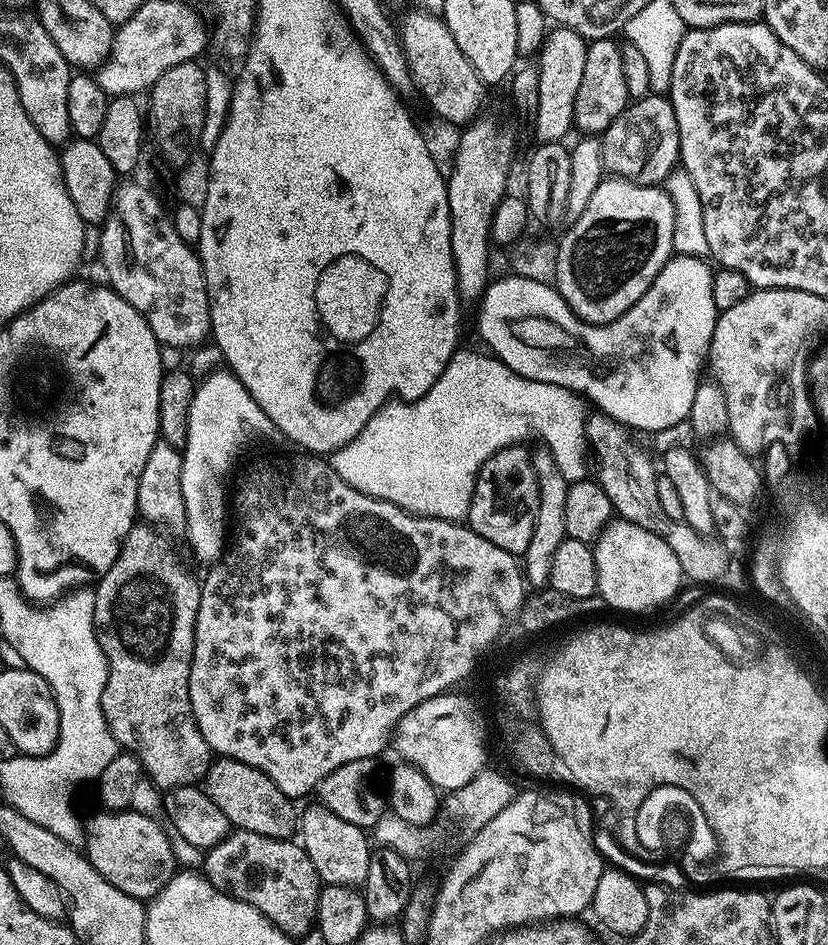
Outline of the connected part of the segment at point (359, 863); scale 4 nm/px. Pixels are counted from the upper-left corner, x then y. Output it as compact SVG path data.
M323 806L315 807L306 809L299 817L298 836L317 877L324 884L361 887L367 880L370 857L373 854L373 849L368 848L369 833L363 828L354 826L354 822L342 822L342 818L338 818Z

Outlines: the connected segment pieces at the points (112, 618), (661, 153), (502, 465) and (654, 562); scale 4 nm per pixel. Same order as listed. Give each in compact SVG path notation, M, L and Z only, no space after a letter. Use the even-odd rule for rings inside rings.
M147 522L133 523L110 570L99 577L94 591L96 637L108 663L108 681L102 690L102 714L117 745L138 757L145 777L160 790L199 785L208 773L214 753L209 748L190 706L190 666L198 618L200 584L180 561L176 548L159 527Z
M649 94L640 99L633 99L610 127L602 133L602 156L605 169L613 177L632 180L635 184L663 185L680 158L680 135L678 134L678 118L672 109L671 99L664 94Z
M524 446L495 452L478 474L466 517L467 523L486 542L502 546L502 550L517 558L523 557L526 546L530 546L534 518L538 518L538 478L532 457L533 453Z
M613 519L596 541L594 551L598 570L596 590L612 610L648 612L651 608L660 608L667 600L675 598L680 580L685 579L674 550L670 550L658 534L650 534L650 530L642 530L642 526L634 526L629 520Z

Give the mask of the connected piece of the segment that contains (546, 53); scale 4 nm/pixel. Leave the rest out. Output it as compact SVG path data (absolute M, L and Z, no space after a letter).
M553 27L544 40L544 47L538 53L538 110L534 113L537 141L560 142L568 131L573 131L575 102L578 88L582 86L587 49L584 37L569 28Z

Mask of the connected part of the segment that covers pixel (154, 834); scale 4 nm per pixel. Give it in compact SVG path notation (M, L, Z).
M133 810L99 811L84 824L82 848L88 861L94 866L94 870L98 870L98 874L102 874L102 878L106 878L106 882L110 882L110 886L118 886L122 894L130 894L141 902L151 901L178 871L172 849L173 837L166 831L163 823L159 824L159 819L147 816L146 813Z

